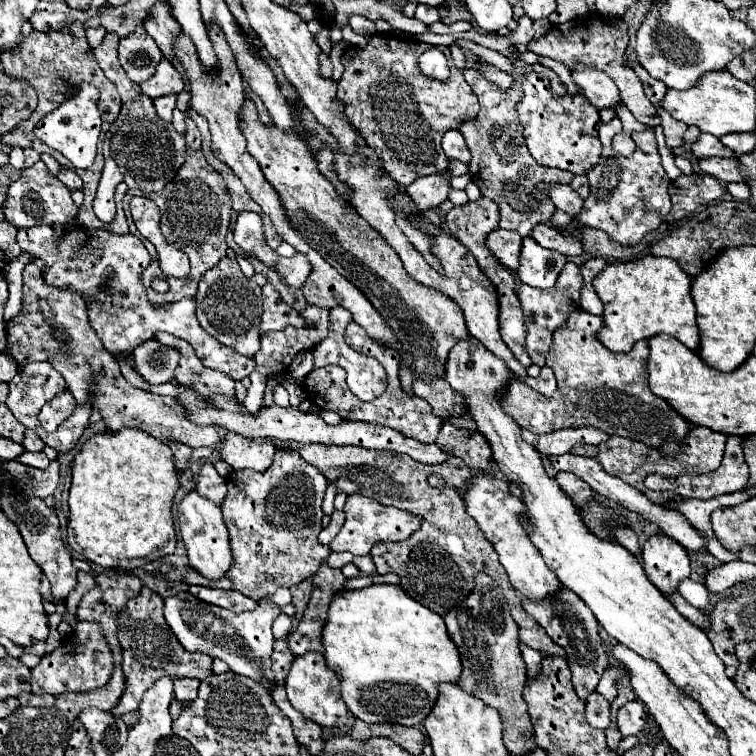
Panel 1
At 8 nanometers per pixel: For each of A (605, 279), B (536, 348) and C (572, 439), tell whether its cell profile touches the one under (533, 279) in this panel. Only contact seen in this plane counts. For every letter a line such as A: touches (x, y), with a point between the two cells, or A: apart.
A: apart
B: touches (544, 288)
C: apart

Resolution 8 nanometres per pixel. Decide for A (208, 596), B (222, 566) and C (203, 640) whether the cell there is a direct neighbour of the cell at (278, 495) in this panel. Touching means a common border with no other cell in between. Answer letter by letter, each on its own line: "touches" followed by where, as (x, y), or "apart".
A: touches (245, 596)
B: touches (228, 539)
C: touches (280, 588)

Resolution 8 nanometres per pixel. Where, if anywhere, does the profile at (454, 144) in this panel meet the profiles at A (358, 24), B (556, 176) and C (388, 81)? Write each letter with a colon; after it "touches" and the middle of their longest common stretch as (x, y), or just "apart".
A: apart
B: touches (465, 143)
C: touches (441, 144)

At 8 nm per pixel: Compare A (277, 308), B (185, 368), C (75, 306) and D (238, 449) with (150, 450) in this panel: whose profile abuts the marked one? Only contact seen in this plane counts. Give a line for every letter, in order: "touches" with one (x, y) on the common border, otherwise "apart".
A: apart
B: apart
C: touches (141, 431)
D: apart

